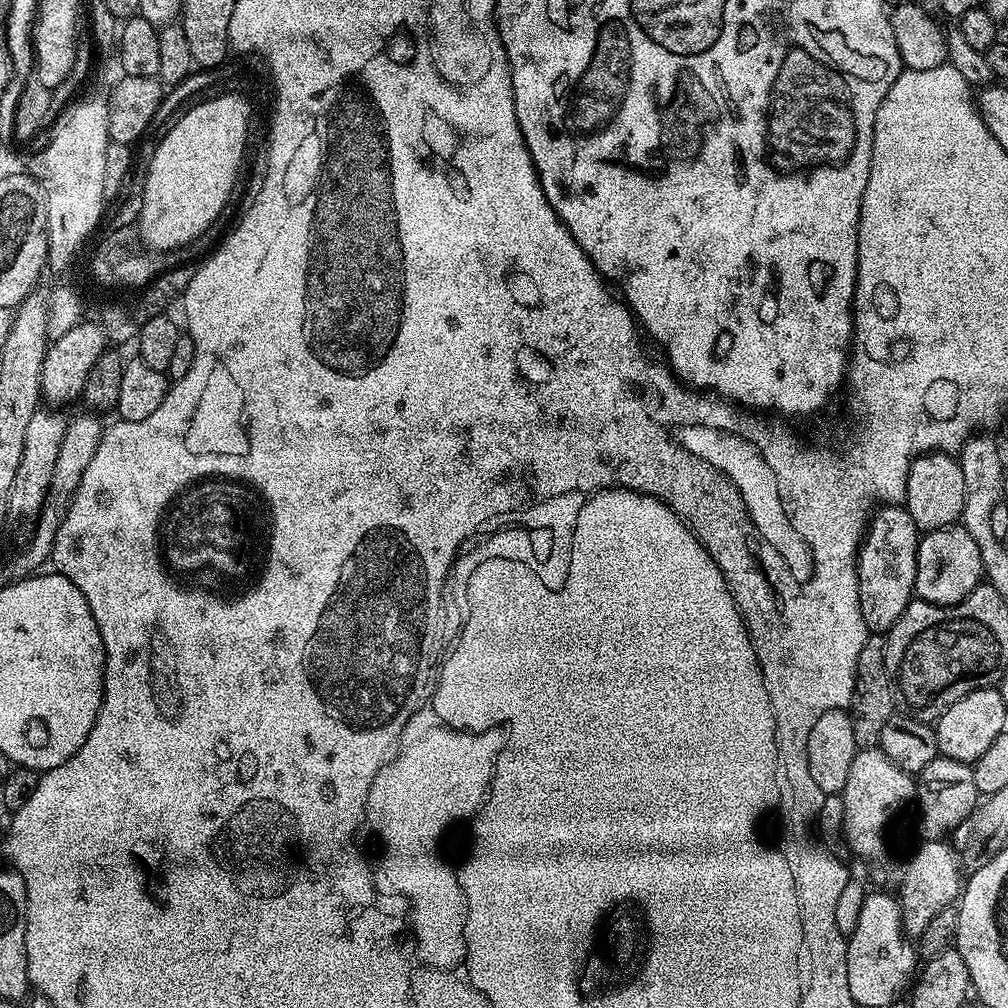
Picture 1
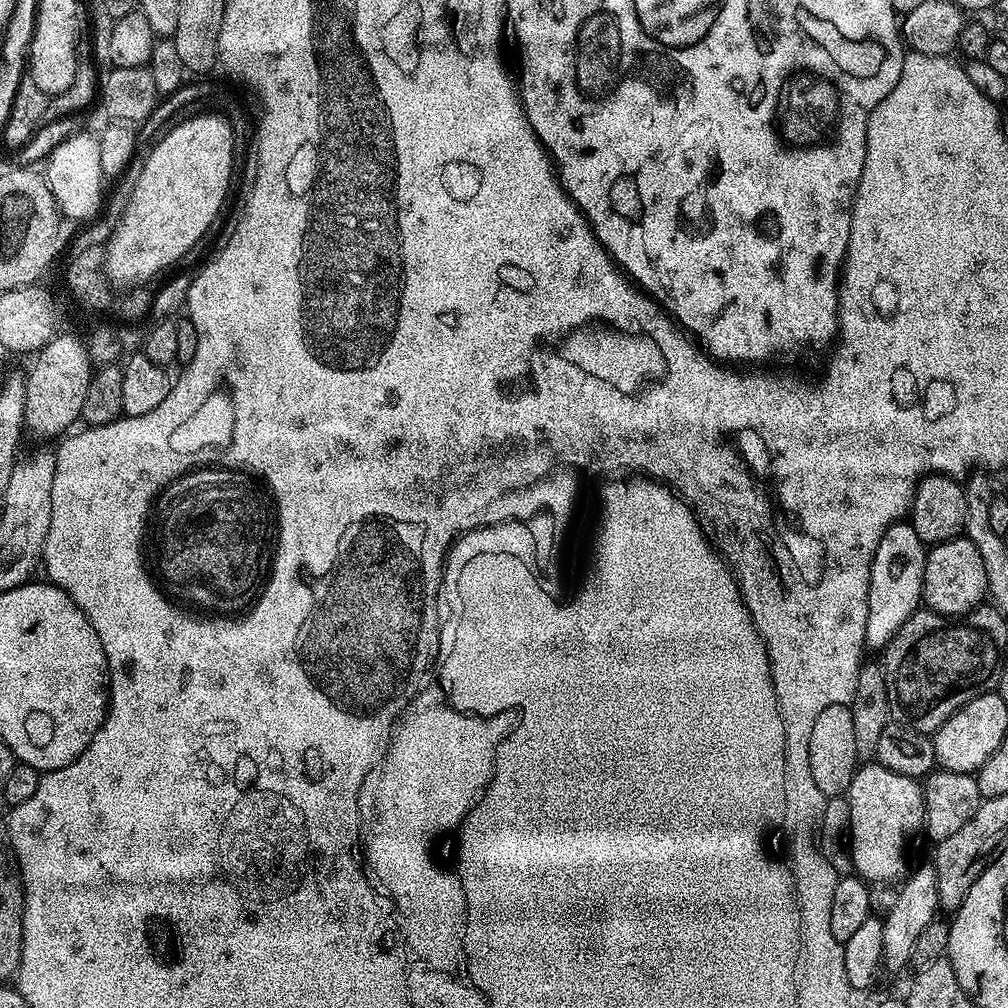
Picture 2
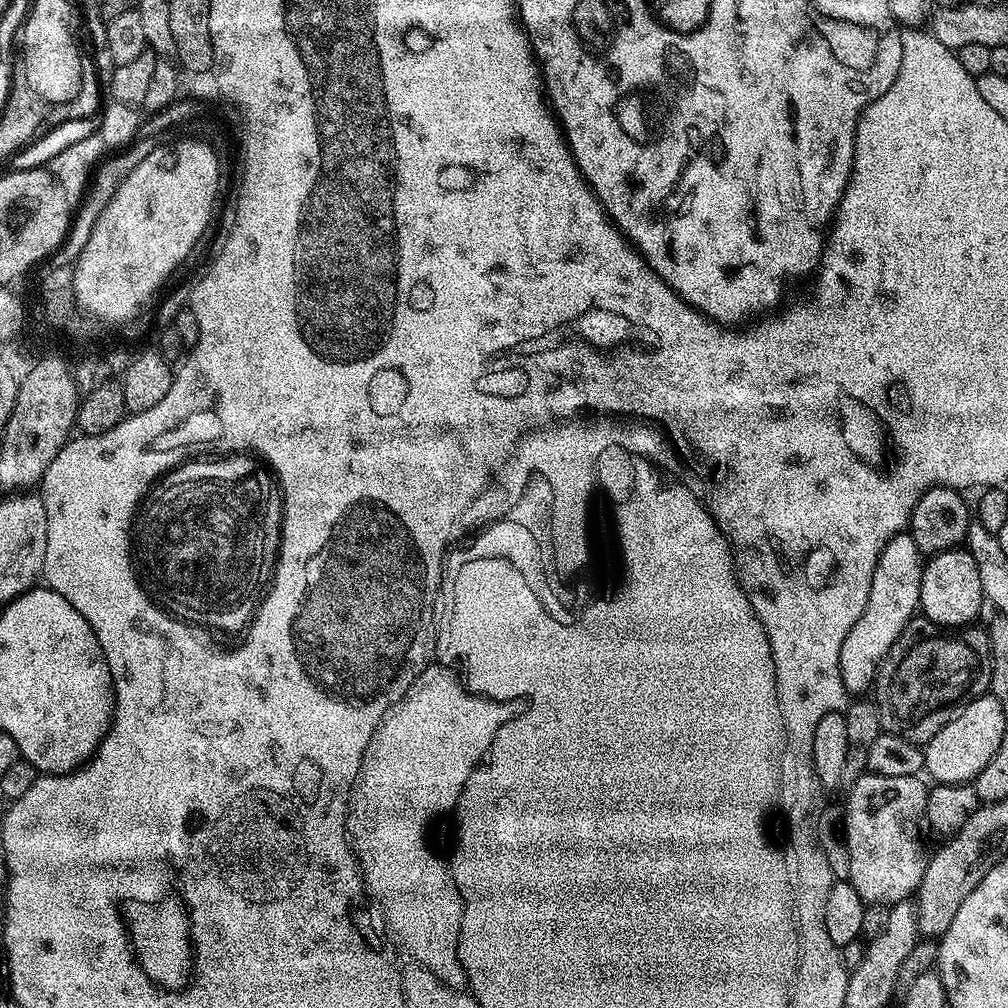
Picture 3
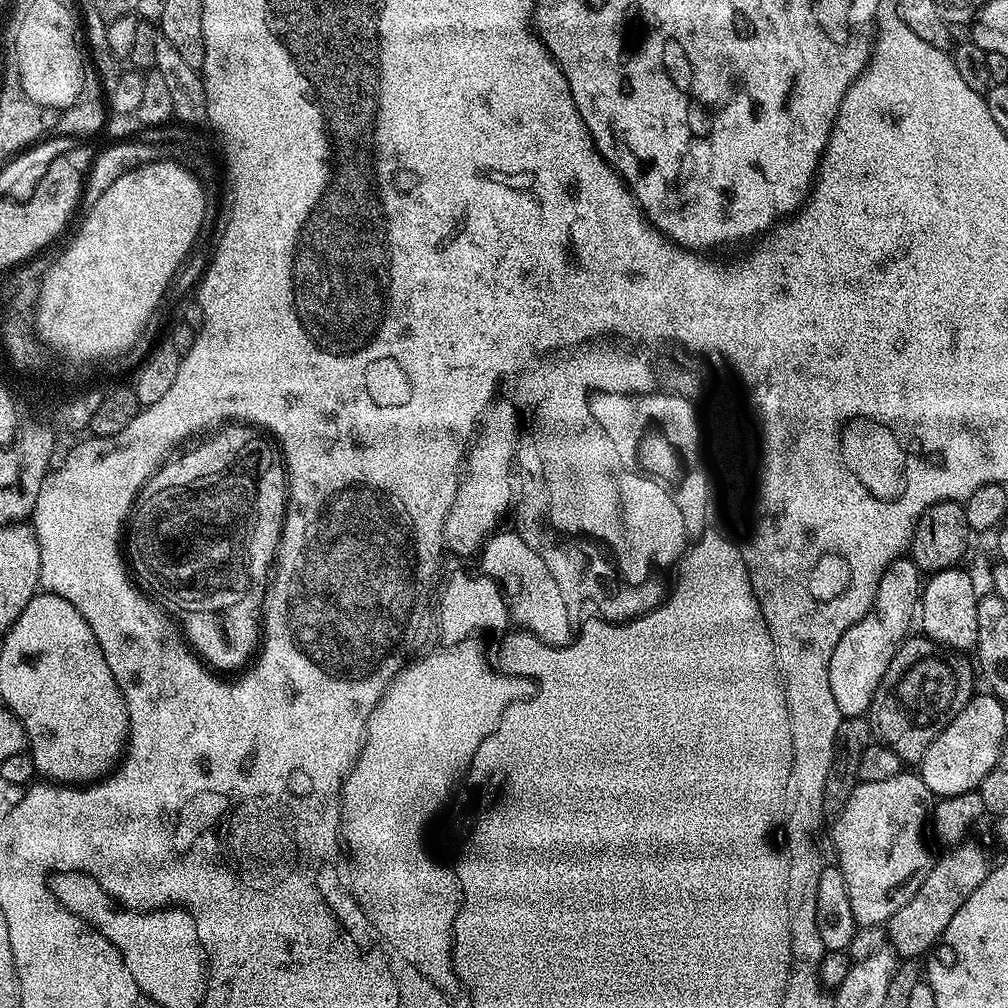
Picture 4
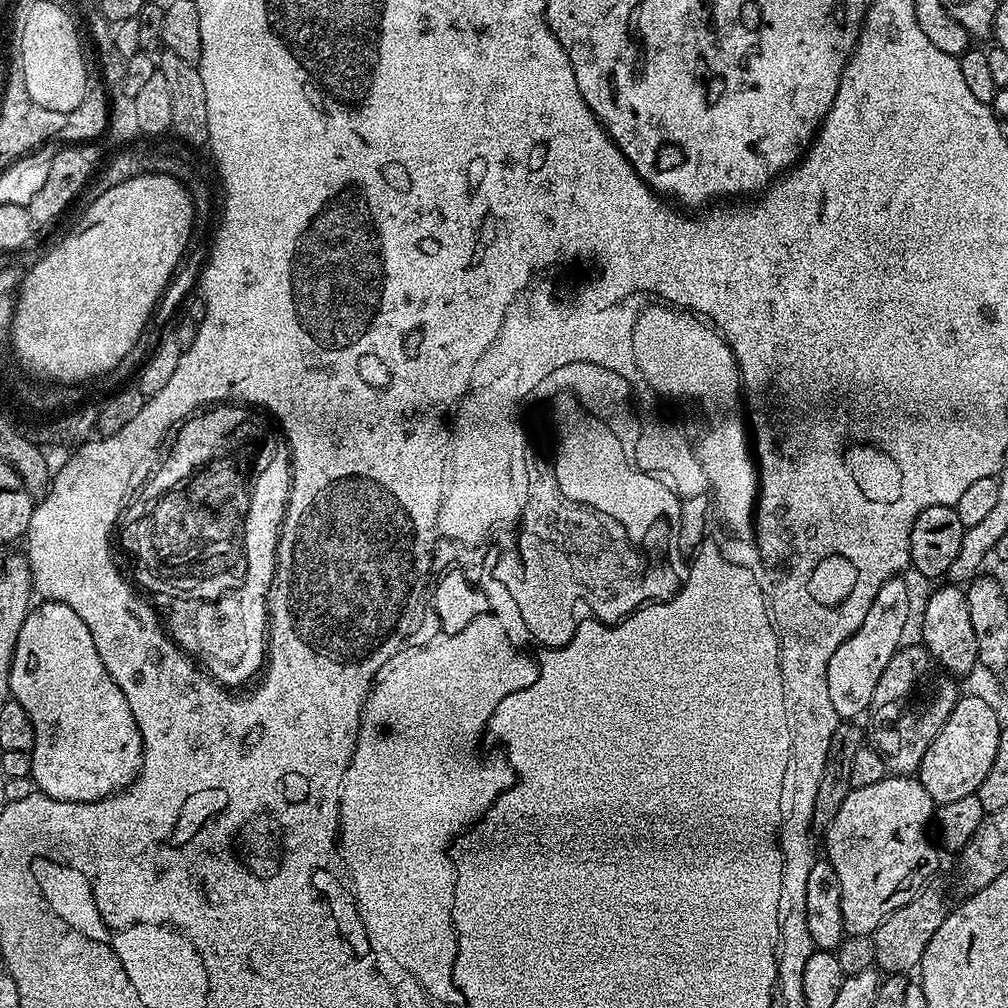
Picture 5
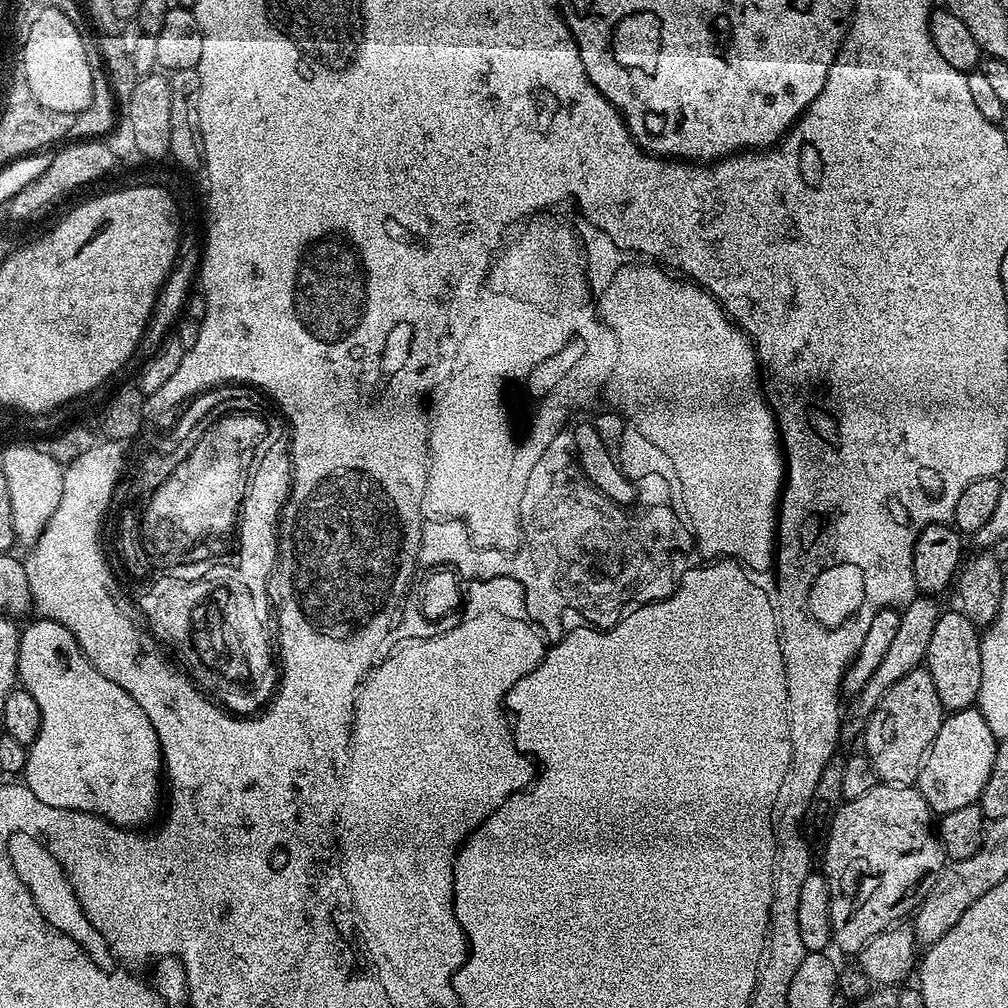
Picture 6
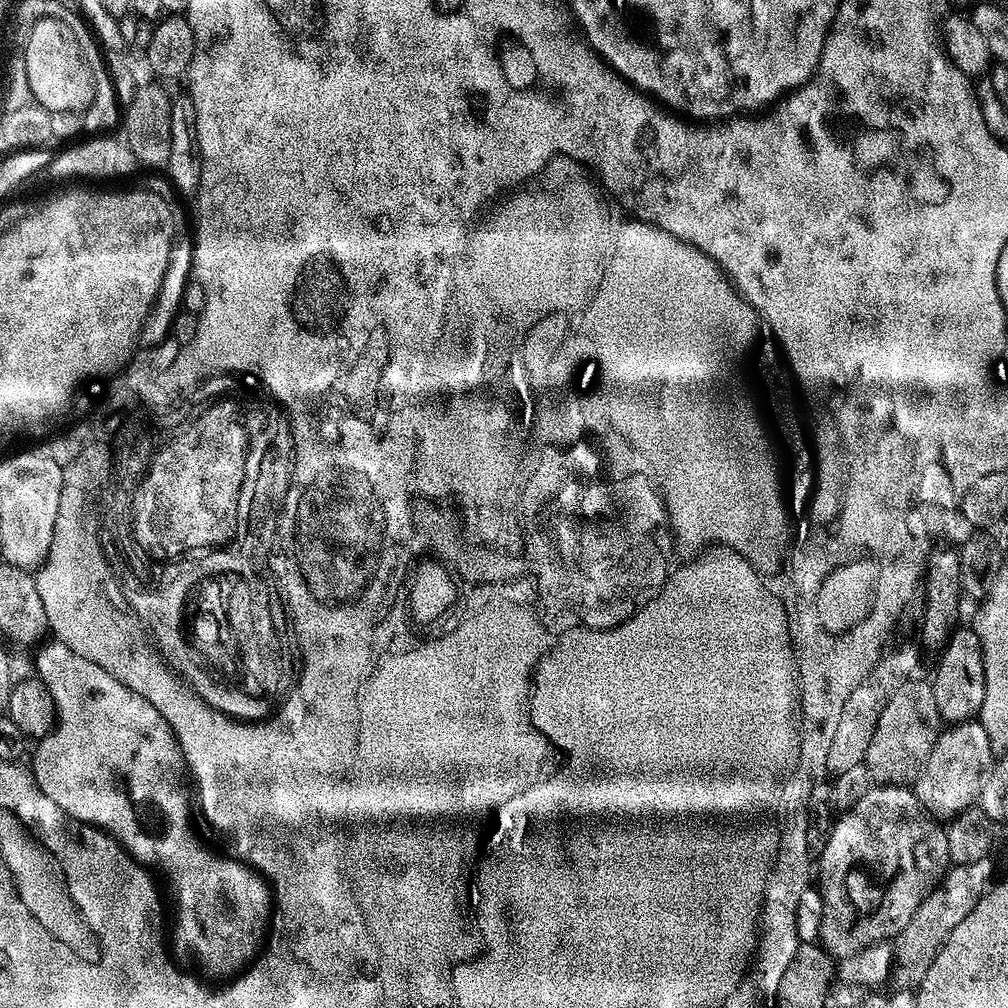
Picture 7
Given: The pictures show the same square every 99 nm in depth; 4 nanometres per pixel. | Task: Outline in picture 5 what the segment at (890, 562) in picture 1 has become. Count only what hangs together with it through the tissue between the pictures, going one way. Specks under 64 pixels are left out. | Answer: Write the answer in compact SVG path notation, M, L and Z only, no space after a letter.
M904 578L887 580L874 594L874 602L870 602L870 610L866 618L834 655L830 657L830 666L826 666L826 687L830 690L830 702L840 716L841 721L848 722L860 718L873 707L874 690L878 690L878 678L882 678L882 670L890 666L890 658L902 647L905 639L904 627L912 616L912 592Z

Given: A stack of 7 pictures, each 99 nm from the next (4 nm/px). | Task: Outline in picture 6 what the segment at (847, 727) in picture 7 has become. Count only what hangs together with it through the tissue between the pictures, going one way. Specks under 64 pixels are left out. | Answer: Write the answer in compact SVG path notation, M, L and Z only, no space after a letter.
M920 594L903 605L898 630L894 634L894 639L890 641L890 647L882 657L882 662L878 662L878 670L874 670L874 674L870 674L870 682L866 682L866 686L855 693L856 712L861 718L872 715L872 711L879 706L881 698L891 684L898 682L898 678L925 663L930 646L930 634L934 634L934 626L942 611L942 605L936 600L939 599L935 595Z

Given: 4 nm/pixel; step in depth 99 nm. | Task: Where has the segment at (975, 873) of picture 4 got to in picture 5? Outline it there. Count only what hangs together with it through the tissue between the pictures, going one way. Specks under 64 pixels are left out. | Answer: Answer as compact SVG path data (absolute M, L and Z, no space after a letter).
M935 886L924 889L906 906L894 910L879 924L874 933L876 947L875 963L888 974L908 974L919 969L922 954L926 954L926 946L930 946L930 938L942 926L948 916L950 904L944 901L944 896Z

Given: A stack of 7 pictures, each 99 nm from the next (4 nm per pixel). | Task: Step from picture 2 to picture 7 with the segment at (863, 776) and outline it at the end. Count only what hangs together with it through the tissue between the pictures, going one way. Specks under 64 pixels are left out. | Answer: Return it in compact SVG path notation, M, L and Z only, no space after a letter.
M873 786L848 812L835 817L832 833L819 849L818 891L822 900L819 943L833 958L858 954L871 944L891 941L914 918L914 910L944 879L949 867L946 831L920 807L908 786Z

